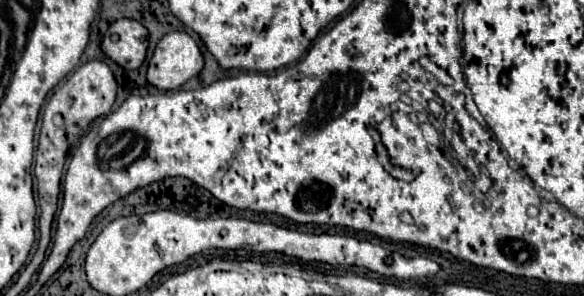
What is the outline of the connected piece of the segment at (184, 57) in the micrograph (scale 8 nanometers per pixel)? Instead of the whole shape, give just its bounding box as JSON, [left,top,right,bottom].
[148,31,204,91]

